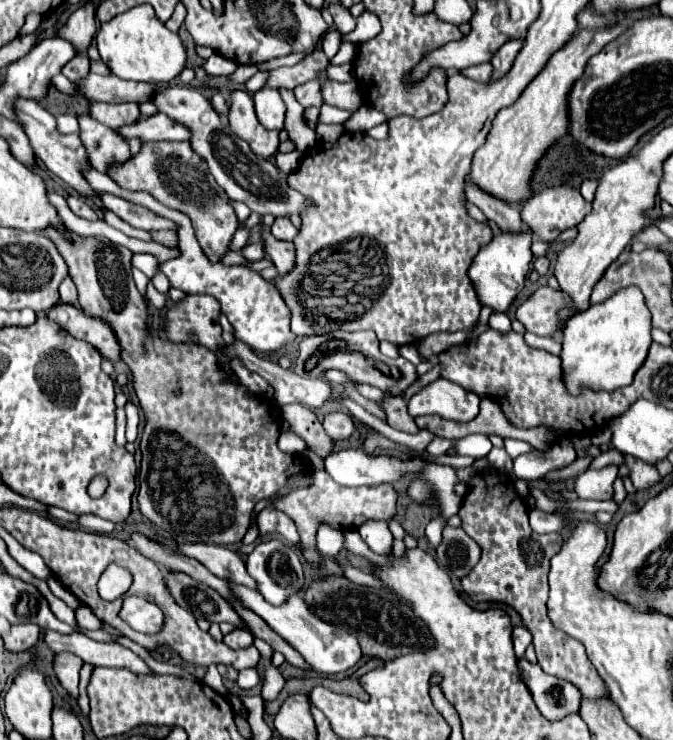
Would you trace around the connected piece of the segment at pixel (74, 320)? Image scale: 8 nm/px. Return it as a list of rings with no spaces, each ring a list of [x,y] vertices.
[[[62,301],[48,311],[48,317],[76,339],[92,343],[102,357],[110,361],[120,361],[120,343],[116,343],[116,335],[112,335],[112,327],[108,327],[104,319],[92,319],[92,315],[84,315],[78,305]]]

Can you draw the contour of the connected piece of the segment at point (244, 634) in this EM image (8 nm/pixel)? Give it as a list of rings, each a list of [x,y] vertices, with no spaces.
[[[234,629],[232,633],[224,635],[224,639],[222,639],[222,641],[224,641],[228,647],[232,647],[232,649],[242,649],[242,647],[248,647],[248,645],[252,645],[254,637],[252,637],[248,631]]]

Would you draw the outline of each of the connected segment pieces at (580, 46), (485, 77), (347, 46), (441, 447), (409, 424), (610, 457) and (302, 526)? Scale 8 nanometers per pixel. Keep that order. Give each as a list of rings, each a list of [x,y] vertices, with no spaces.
[[[620,19],[612,29],[598,31],[580,31],[572,37],[560,51],[556,51],[546,67],[532,79],[532,83],[522,91],[516,103],[502,109],[484,141],[484,147],[476,151],[472,157],[472,167],[468,179],[478,187],[484,187],[490,195],[504,199],[506,203],[524,203],[532,197],[532,189],[528,187],[528,179],[532,179],[532,167],[536,167],[536,159],[554,147],[560,137],[566,135],[568,129],[568,109],[566,95],[572,83],[584,73],[584,67],[592,55],[596,55],[606,43],[616,39],[622,31],[626,31],[628,23]]]
[[[491,63],[476,65],[476,67],[468,67],[468,69],[464,69],[464,71],[462,71],[462,75],[464,75],[464,77],[470,77],[470,79],[474,79],[474,81],[482,81],[482,83],[490,81],[492,73],[493,67]]]
[[[344,41],[344,43],[340,45],[340,51],[336,53],[336,57],[330,59],[330,63],[340,65],[342,61],[354,61],[354,59],[356,59],[356,43],[352,43],[352,41]]]
[[[436,437],[436,439],[428,445],[428,453],[434,455],[434,457],[442,457],[442,455],[448,453],[450,447],[452,447],[452,443],[450,443],[448,439],[440,439],[440,437]]]
[[[386,393],[386,399],[382,401],[382,407],[386,411],[386,417],[388,417],[388,425],[398,429],[398,431],[404,431],[404,433],[418,433],[418,425],[414,423],[414,417],[408,415],[408,407],[406,407],[406,401],[402,399],[402,395],[390,395]]]
[[[610,448],[606,452],[603,452],[598,457],[594,458],[594,461],[590,463],[592,467],[604,467],[604,465],[615,464],[622,465],[624,463],[624,459],[622,459],[622,455],[618,453],[618,451],[614,448]]]
[[[314,471],[314,483],[310,487],[298,489],[284,499],[276,501],[274,507],[284,511],[288,517],[294,519],[300,531],[300,539],[304,545],[304,557],[310,563],[320,561],[320,553],[314,545],[314,535],[318,525],[330,523],[336,529],[358,529],[368,519],[392,519],[396,513],[396,491],[390,485],[376,485],[376,487],[340,487],[326,471]]]

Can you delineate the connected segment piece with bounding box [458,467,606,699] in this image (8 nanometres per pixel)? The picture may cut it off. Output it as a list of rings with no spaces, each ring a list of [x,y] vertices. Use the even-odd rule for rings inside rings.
[[[498,469],[480,471],[476,477],[470,479],[468,491],[464,495],[464,503],[458,511],[462,519],[462,529],[480,545],[482,557],[478,565],[462,577],[464,593],[474,601],[496,601],[514,607],[524,621],[524,627],[534,635],[534,647],[538,655],[540,667],[554,677],[566,679],[574,683],[584,697],[598,699],[606,693],[604,681],[592,667],[590,659],[586,657],[584,645],[564,631],[556,629],[546,613],[548,601],[548,569],[550,557],[560,551],[564,537],[560,533],[540,535],[528,523],[528,507],[522,503],[522,497],[516,493],[516,487],[508,473]]]

